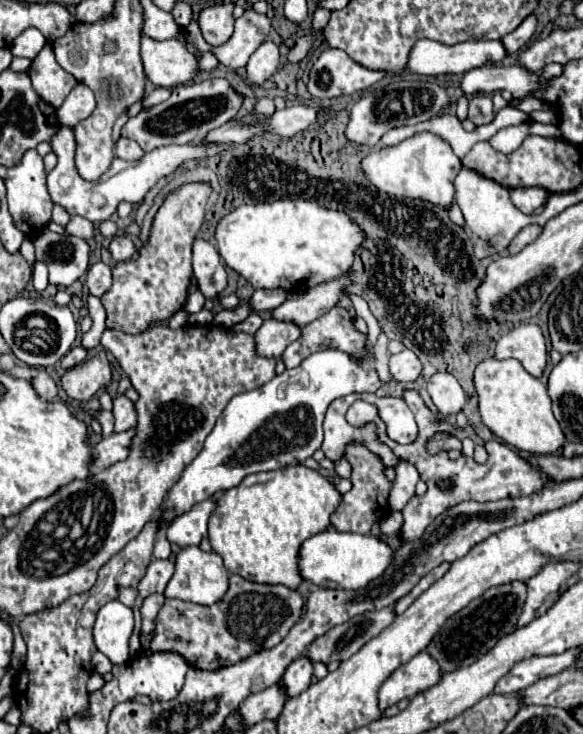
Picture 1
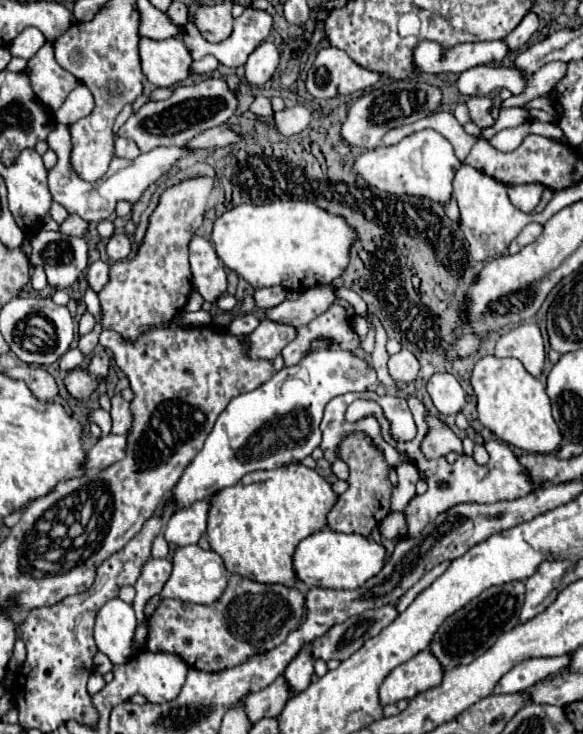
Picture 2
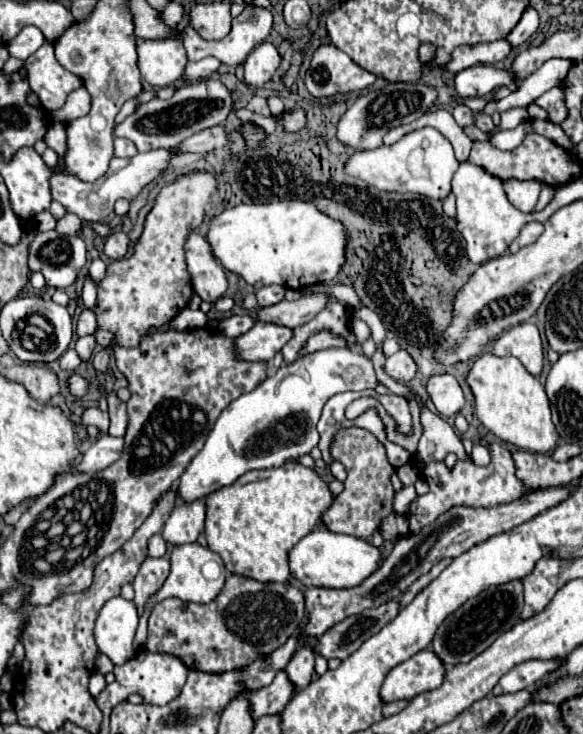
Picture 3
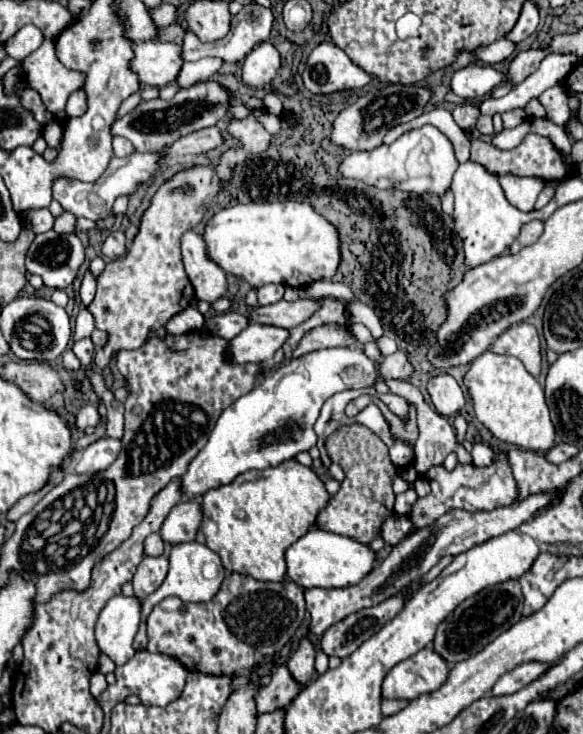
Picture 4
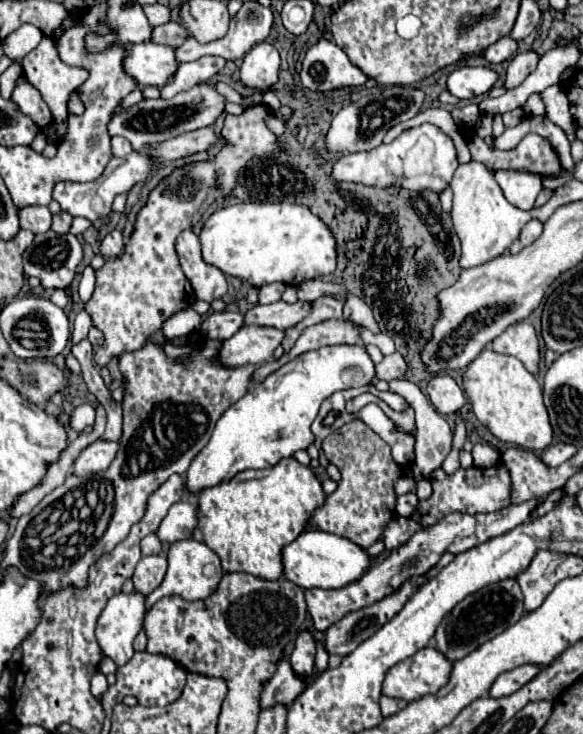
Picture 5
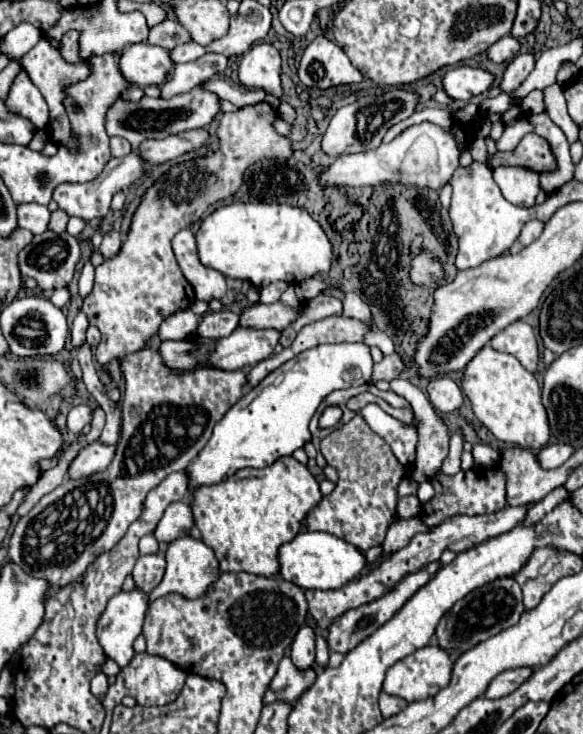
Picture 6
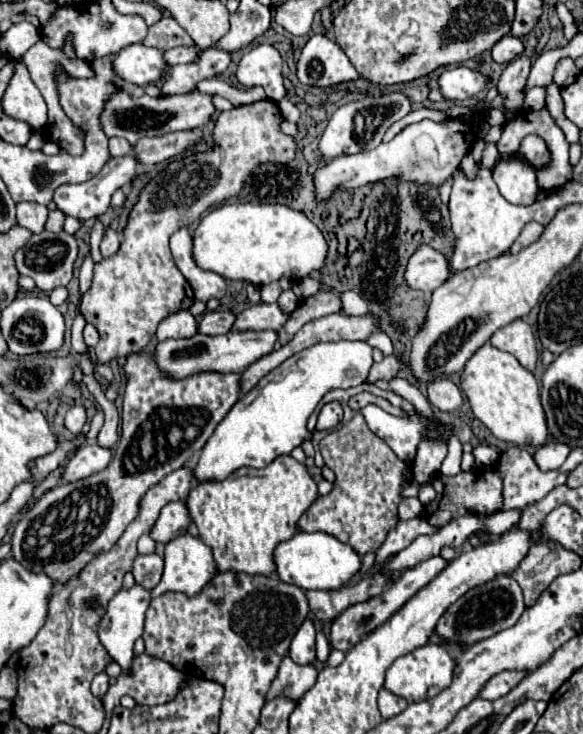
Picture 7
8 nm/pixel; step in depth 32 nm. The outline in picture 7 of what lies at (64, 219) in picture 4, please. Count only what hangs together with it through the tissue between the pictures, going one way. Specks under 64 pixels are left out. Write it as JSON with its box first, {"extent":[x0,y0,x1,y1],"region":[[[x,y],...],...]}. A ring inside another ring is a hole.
{"extent":[44,210,64,232],"region":[[[54,210],[54,212],[48,214],[44,230],[48,230],[48,232],[60,232],[62,224],[64,224],[64,214],[60,210]]]}

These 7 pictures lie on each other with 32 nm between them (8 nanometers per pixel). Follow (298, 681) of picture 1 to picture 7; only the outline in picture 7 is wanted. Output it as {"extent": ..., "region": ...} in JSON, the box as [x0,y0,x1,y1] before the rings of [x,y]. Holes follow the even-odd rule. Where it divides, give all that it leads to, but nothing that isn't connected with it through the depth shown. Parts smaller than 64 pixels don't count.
{"extent":[288,620,316,664],"region":[[[304,620],[304,624],[298,628],[292,644],[290,644],[290,652],[288,656],[296,662],[296,664],[310,664],[316,658],[316,650],[314,650],[314,636],[316,636],[316,628],[312,620]]]}

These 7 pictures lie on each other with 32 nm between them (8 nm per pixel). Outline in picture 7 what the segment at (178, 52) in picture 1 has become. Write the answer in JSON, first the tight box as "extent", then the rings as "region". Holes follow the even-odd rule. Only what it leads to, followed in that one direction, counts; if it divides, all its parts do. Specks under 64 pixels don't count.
{"extent":[112,44,164,86],"region":[[[132,44],[113,56],[112,68],[124,82],[138,86],[154,84],[164,72],[164,54],[144,44]]]}

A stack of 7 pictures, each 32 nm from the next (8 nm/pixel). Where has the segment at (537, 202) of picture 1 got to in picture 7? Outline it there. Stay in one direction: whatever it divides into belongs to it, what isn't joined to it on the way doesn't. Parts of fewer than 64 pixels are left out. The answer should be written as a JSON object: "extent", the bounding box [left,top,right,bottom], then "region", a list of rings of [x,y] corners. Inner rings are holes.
{"extent":[492,160,540,204],"region":[[[500,160],[492,170],[500,194],[510,204],[532,204],[540,192],[534,168],[522,160]]]}

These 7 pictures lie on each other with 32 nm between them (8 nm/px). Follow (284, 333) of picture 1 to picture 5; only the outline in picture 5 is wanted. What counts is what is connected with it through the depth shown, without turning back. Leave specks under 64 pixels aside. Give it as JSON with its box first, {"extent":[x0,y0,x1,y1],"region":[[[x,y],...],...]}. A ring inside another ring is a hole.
{"extent":[218,326,284,368],"region":[[[246,326],[240,328],[232,338],[220,342],[218,362],[226,368],[236,368],[244,364],[264,364],[272,358],[276,346],[284,338],[282,330]]]}

